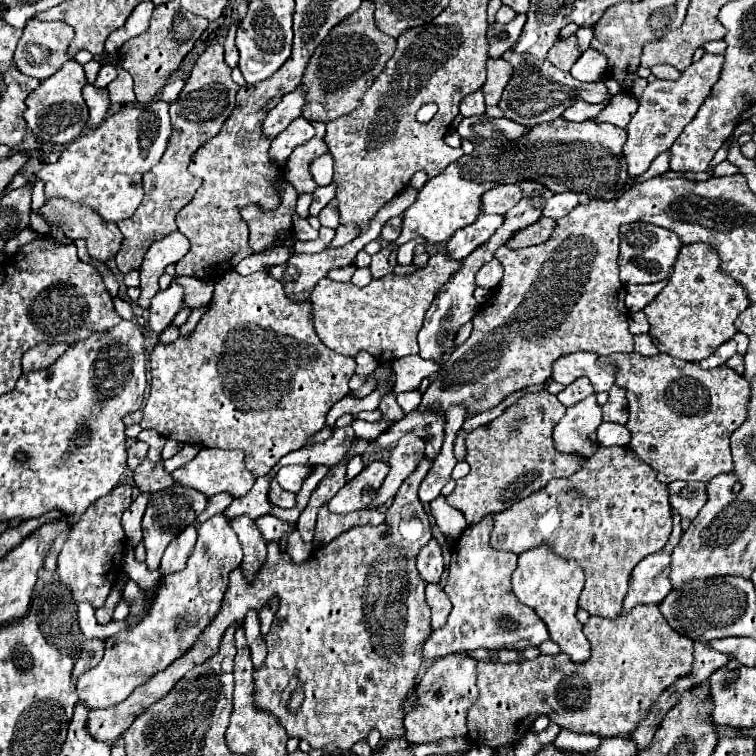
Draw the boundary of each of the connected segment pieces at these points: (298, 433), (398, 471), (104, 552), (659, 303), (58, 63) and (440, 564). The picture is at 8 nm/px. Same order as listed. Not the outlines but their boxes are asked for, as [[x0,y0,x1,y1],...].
[[140,269,356,477],[372,435,424,507],[58,485,132,607],[644,243,748,363],[14,19,74,79],[416,539,444,583]]

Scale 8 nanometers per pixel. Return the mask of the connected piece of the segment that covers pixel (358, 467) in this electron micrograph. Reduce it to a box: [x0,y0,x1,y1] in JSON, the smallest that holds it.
[346,455,365,481]

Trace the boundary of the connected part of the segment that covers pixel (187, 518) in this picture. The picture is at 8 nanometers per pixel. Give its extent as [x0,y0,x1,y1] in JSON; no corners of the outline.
[142,487,208,571]

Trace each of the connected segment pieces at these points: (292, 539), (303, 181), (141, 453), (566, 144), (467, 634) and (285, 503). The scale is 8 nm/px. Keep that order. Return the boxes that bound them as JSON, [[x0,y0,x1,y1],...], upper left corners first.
[[286,529,314,563],[284,129,328,194],[128,441,148,471],[370,117,628,279],[424,515,548,659],[268,479,296,509]]

